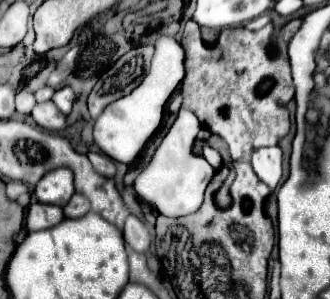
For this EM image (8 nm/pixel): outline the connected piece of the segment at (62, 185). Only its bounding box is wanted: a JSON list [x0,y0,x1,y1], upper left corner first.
[34,167,74,207]

